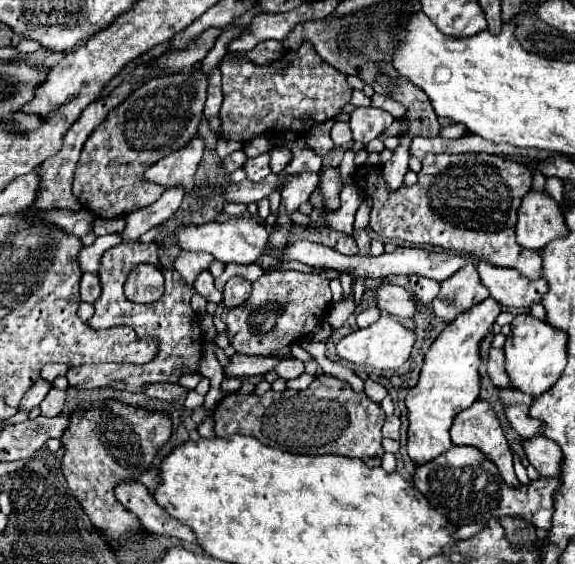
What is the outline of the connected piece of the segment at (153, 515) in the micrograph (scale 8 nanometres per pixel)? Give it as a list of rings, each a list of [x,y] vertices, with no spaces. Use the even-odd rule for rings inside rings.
[[[130,481],[116,483],[114,495],[128,511],[132,511],[140,519],[140,523],[146,531],[178,537],[182,541],[196,541],[194,531],[190,531],[188,525],[180,523],[166,509],[162,509],[158,503],[154,503],[152,495],[148,493],[148,489],[142,483],[138,483],[138,481],[136,483],[130,483]]]

